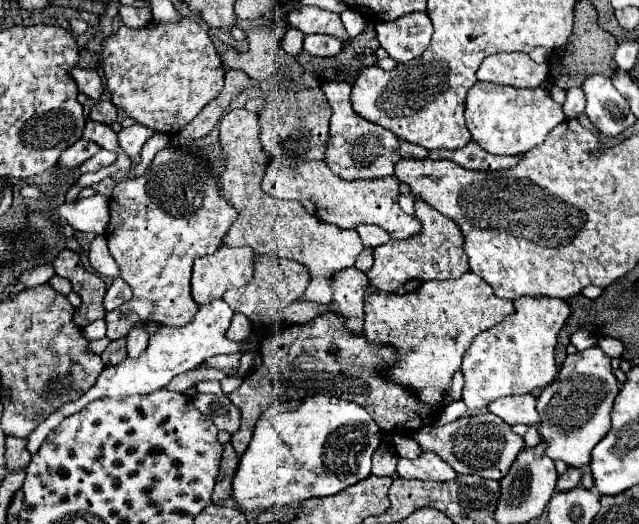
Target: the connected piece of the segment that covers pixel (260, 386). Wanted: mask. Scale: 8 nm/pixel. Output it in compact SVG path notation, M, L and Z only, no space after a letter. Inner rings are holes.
M331 314L331 318L319 316L303 326L289 326L277 336L263 340L263 364L251 372L235 392L229 394L229 400L241 410L241 428L231 436L231 444L239 456L243 456L249 446L259 414L277 400L287 402L307 398L311 394L335 394L363 406L387 434L411 436L415 430L431 426L439 418L443 406L451 402L449 396L445 396L435 410L427 410L427 406L419 406L417 398L409 390L403 390L403 386L383 382L383 378L375 374L375 366L383 362L383 354L387 354L387 358L395 358L395 352L379 352L379 348L371 346L365 336L351 334L343 328L343 324L343 318L337 314Z

